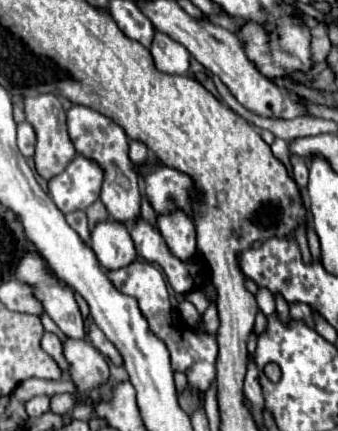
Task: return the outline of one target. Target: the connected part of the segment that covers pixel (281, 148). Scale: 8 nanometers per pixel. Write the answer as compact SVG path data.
M275 138L271 150L273 150L275 158L285 164L285 168L287 168L287 172L289 172L289 176L291 176L291 162L289 162L289 146L287 146L287 142L281 140L281 138Z

